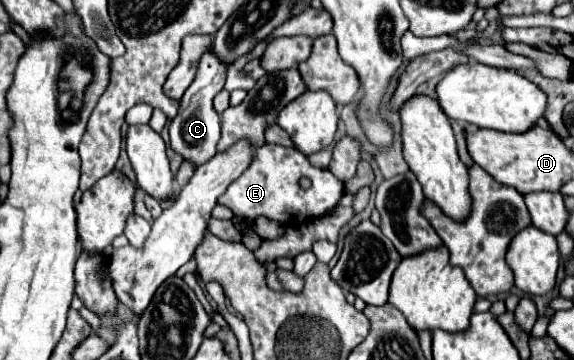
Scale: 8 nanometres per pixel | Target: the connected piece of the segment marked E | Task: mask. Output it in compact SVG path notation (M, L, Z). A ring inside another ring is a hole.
M264 144L258 148L252 166L228 186L228 190L218 198L218 204L230 208L234 216L240 216L246 222L254 222L258 216L264 216L282 226L300 226L336 208L342 194L344 184L332 176L330 170L312 166L302 152L276 144ZM302 178L310 180L308 190L300 186Z

